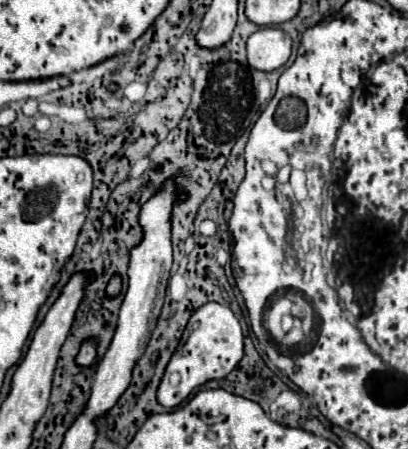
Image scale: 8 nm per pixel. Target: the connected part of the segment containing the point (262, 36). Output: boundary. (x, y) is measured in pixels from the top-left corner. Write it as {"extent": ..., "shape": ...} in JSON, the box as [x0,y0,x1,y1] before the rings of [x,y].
{"extent":[247,29,291,71],"shape":[[[261,29],[247,41],[247,59],[253,69],[273,71],[283,67],[291,57],[291,37],[281,29]]]}

